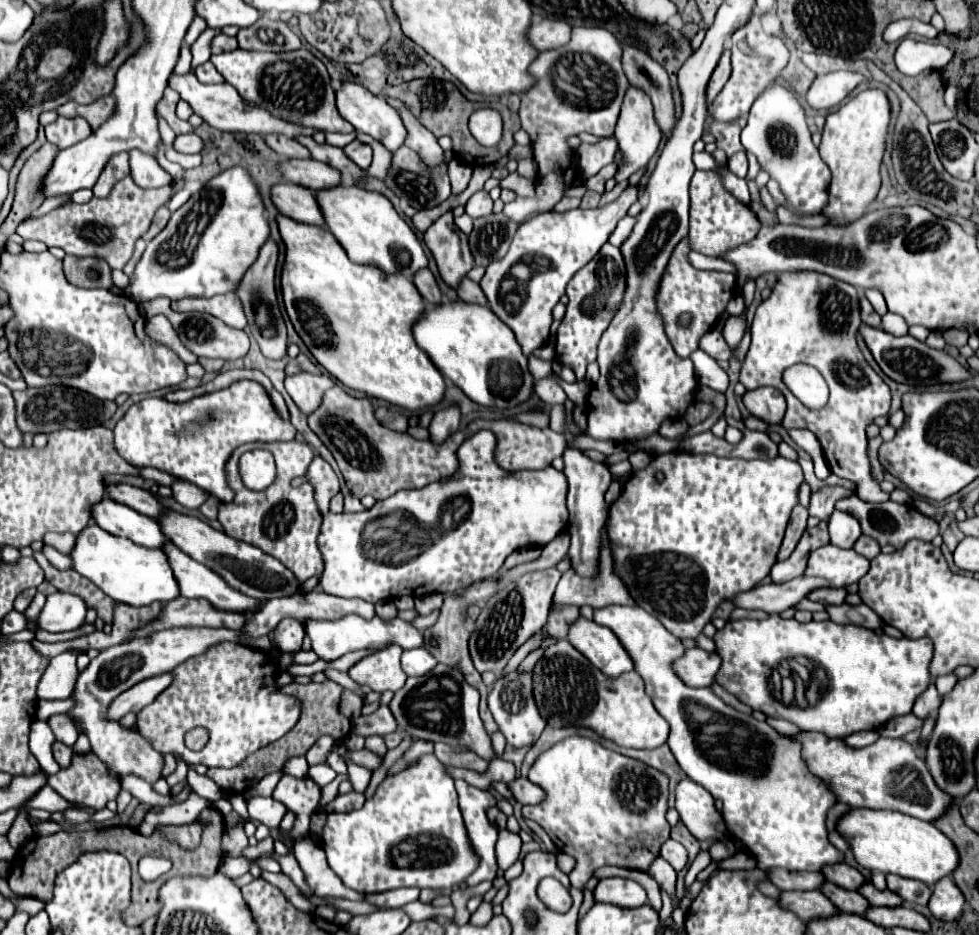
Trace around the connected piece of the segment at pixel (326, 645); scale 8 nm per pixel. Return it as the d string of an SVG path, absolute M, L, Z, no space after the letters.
M345 616L341 620L309 620L305 624L307 624L307 634L311 638L311 644L313 644L313 652L325 662L333 662L353 650L383 648L387 644L399 644L403 650L423 646L423 634L417 632L409 622L403 622L399 618L385 624L377 616L373 620L363 620L361 616Z

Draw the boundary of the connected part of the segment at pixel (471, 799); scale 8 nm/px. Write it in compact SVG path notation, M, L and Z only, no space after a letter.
M455 780L455 788L459 792L459 808L467 826L467 834L471 844L481 858L479 868L467 878L469 886L475 886L483 880L493 880L497 874L497 858L495 858L495 842L497 828L487 820L485 810L495 806L495 798L485 792L469 786L465 780Z

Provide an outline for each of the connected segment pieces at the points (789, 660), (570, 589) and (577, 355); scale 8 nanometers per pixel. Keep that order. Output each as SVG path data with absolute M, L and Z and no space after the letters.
M773 614L765 620L727 622L723 630L717 630L713 640L715 652L723 660L715 678L717 684L753 710L785 718L801 730L823 732L829 738L845 738L859 730L877 730L887 720L909 714L913 700L931 682L929 660L933 656L933 646L927 638L897 640L883 632L857 626L837 626L829 620L801 624L793 618L783 620Z
M607 526L601 530L601 550L599 550L599 562L597 562L597 576L593 578L583 578L583 576L577 576L577 572L573 568L569 568L559 584L557 584L557 590L555 590L555 598L553 598L557 604L575 604L575 606L593 606L593 608L603 608L603 606L609 606L609 604L635 604L635 600L631 598L629 590L625 588L623 580L619 576L615 576L615 560L611 556L611 546L609 546L609 536L607 536Z
M605 244L597 256L581 268L571 282L567 284L567 312L565 318L561 320L561 326L557 330L557 342L555 342L555 360L563 366L569 366L577 380L585 378L585 368L589 362L595 360L597 356L597 342L601 334L607 330L609 322L617 314L623 294L627 286L627 274L625 274L625 264L619 248L613 248L611 244Z

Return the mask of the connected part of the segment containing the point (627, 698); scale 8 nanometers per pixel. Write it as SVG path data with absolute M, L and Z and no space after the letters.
M567 640L549 644L543 658L533 666L533 698L543 720L555 728L591 728L623 748L651 750L667 742L669 724L645 694L641 676L637 676L637 672L623 672L617 678L609 678L589 664Z

